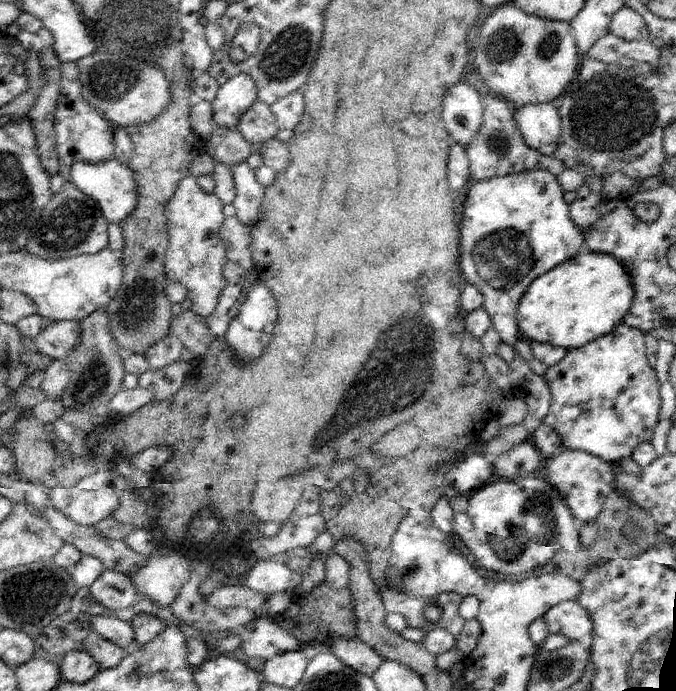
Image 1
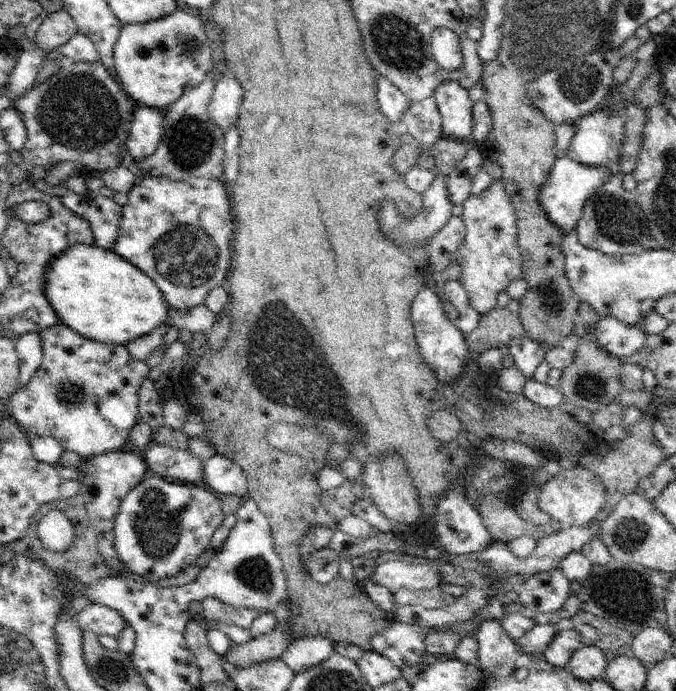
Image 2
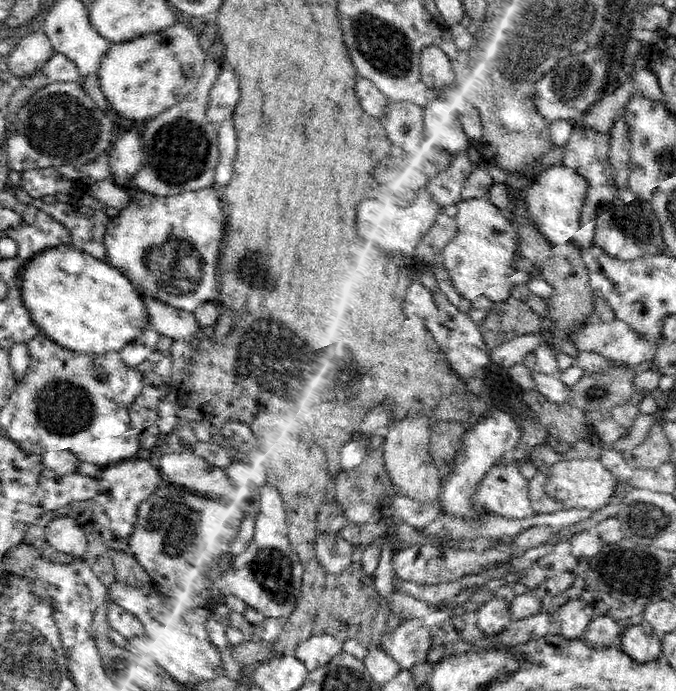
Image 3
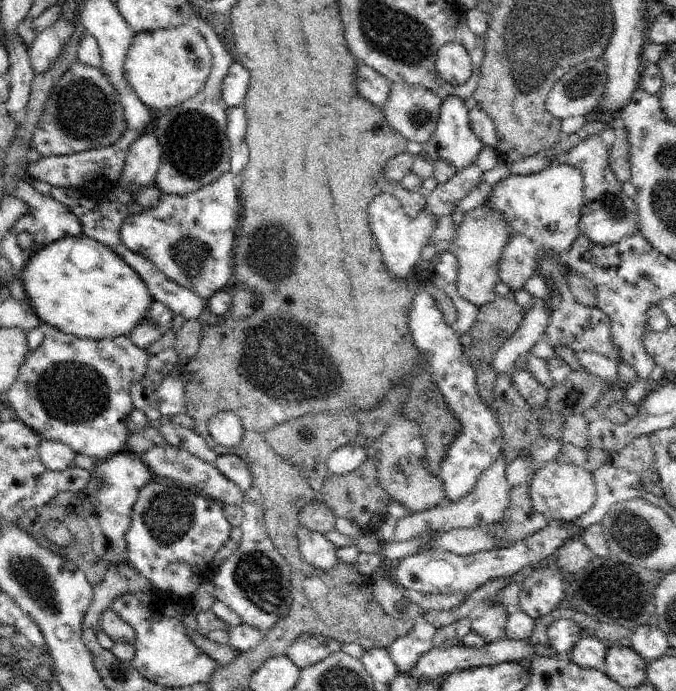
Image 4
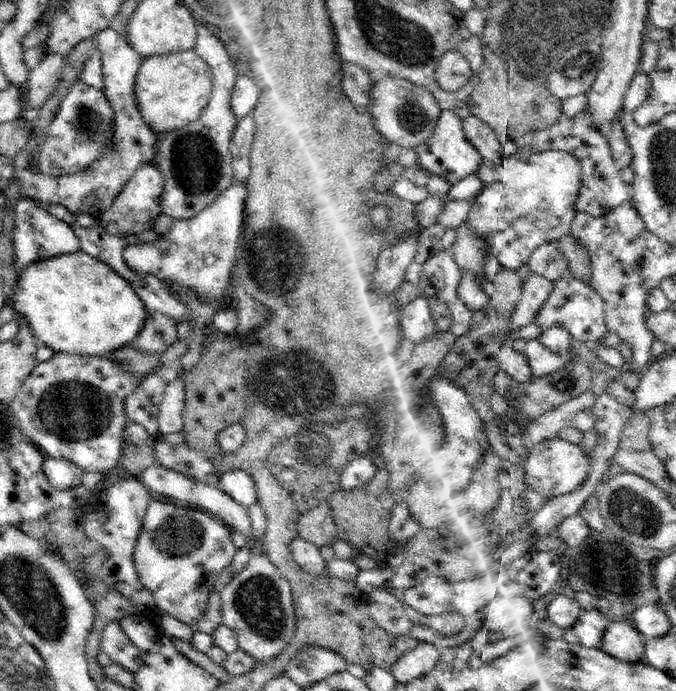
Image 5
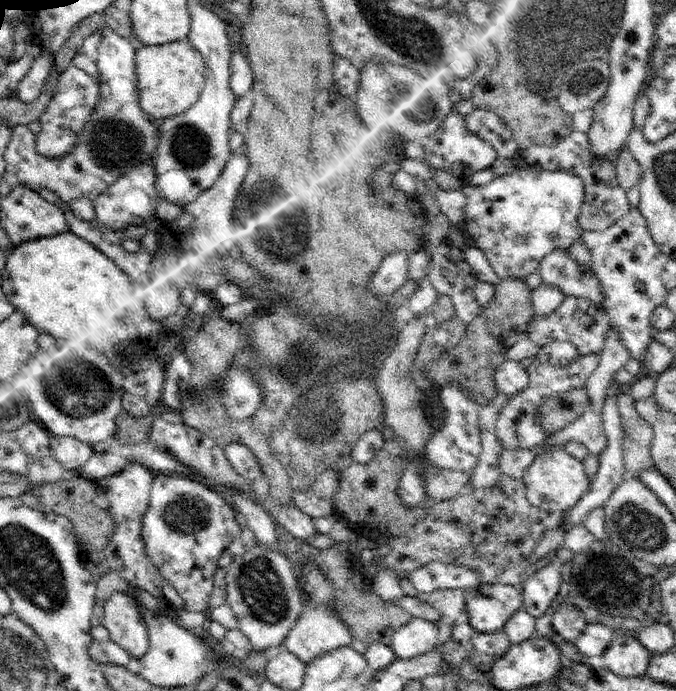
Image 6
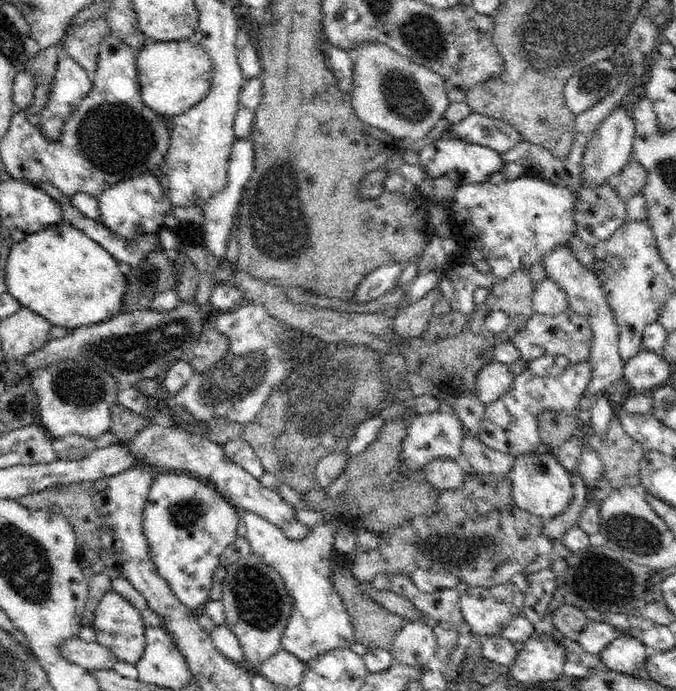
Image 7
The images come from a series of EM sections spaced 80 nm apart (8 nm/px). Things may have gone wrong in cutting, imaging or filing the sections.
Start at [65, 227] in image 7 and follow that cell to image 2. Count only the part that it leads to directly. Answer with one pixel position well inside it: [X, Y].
[97, 293]

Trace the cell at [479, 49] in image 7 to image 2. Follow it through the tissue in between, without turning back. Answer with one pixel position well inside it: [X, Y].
[396, 26]

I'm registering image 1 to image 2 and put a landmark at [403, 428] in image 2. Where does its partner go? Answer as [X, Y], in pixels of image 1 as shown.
[283, 429]

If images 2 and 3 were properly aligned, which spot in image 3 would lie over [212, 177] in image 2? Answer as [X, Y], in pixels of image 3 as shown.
[200, 184]

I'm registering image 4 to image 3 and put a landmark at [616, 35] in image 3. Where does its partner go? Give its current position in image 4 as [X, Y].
[626, 40]

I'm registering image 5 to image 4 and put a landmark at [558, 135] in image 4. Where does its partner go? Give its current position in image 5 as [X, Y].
[556, 116]

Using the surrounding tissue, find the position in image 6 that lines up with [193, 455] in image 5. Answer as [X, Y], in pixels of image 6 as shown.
[195, 433]

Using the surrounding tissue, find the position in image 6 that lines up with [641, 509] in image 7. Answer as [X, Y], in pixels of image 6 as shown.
[647, 496]

